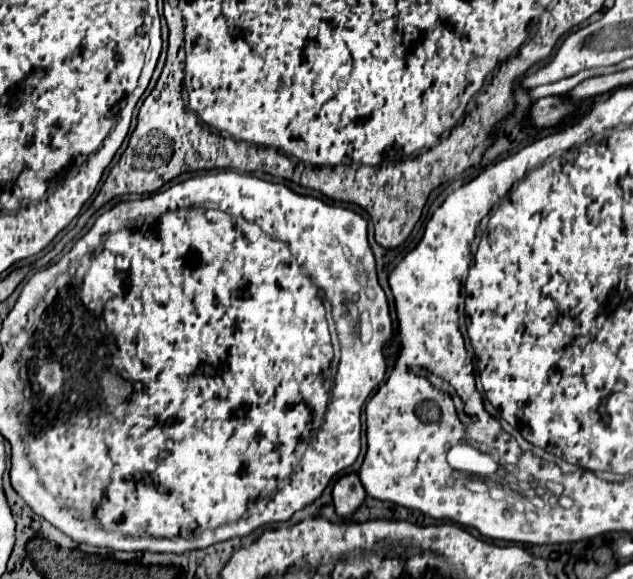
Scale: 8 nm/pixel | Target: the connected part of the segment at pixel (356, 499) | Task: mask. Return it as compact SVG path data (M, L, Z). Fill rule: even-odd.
M358 473L342 475L342 477L336 481L336 485L334 485L332 497L334 497L336 513L338 513L340 517L352 515L352 513L362 505L364 497L366 497Z

